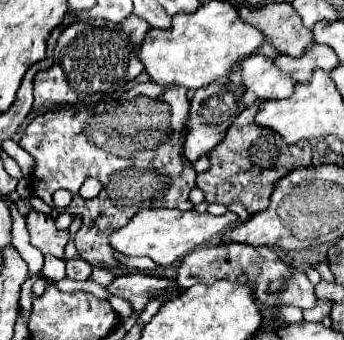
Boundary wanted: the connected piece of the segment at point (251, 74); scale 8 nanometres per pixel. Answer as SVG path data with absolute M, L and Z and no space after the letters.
M253 54L241 62L241 82L247 92L253 92L259 100L289 98L293 94L295 80L283 74L271 58Z

